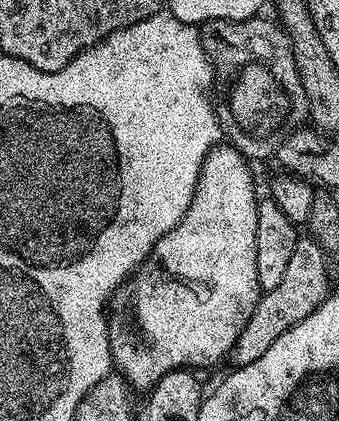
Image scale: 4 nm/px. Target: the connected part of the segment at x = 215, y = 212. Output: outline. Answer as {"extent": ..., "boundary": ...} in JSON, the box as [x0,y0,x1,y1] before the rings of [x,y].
{"extent":[108,142,262,390],"boundary":[[[221,142],[213,147],[201,167],[187,214],[155,242],[148,258],[128,277],[125,296],[116,297],[121,312],[108,317],[109,345],[113,368],[124,376],[130,389],[148,390],[169,372],[184,368],[198,370],[219,363],[232,353],[233,344],[243,326],[247,326],[247,318],[251,318],[262,294],[259,276],[255,274],[255,218],[259,193],[253,189],[253,176],[248,167],[241,151],[232,144]]]}

